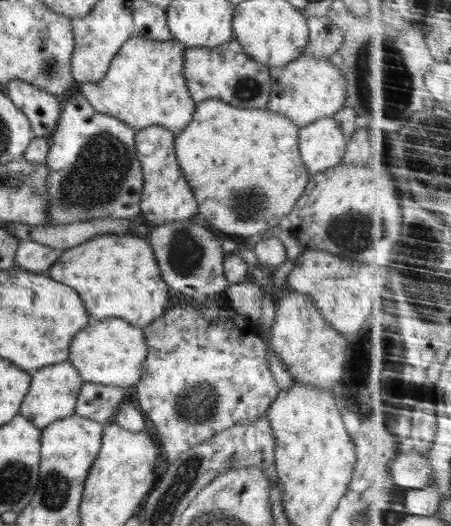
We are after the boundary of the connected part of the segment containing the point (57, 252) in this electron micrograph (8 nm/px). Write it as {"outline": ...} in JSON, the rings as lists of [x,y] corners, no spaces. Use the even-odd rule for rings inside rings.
{"outline":[[[20,240],[14,266],[44,275],[47,274],[47,270],[52,264],[61,257],[63,251],[63,249],[50,248],[44,244],[38,244],[38,242]]]}

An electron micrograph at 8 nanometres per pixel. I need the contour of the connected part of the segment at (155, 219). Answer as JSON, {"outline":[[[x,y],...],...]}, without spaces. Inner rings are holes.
{"outline":[[[160,126],[136,131],[135,146],[143,172],[143,191],[140,199],[140,217],[154,225],[197,219],[197,202],[193,190],[176,161],[176,134]]]}

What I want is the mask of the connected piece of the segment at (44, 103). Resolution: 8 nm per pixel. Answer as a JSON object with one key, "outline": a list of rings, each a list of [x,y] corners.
{"outline":[[[18,78],[6,85],[6,94],[14,105],[26,115],[32,126],[33,136],[50,137],[60,119],[60,104],[57,96],[46,93]]]}

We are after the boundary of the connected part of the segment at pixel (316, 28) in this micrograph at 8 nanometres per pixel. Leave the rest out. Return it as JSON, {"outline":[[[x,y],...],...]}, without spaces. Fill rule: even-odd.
{"outline":[[[311,16],[307,19],[309,28],[305,54],[317,58],[330,58],[343,41],[343,32],[329,16]]]}

